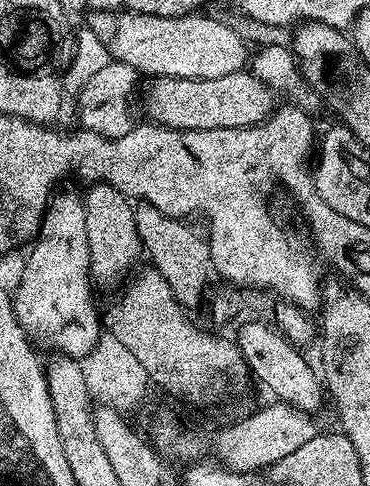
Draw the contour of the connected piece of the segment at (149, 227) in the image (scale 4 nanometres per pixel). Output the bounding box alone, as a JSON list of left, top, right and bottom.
[136,202,212,309]

